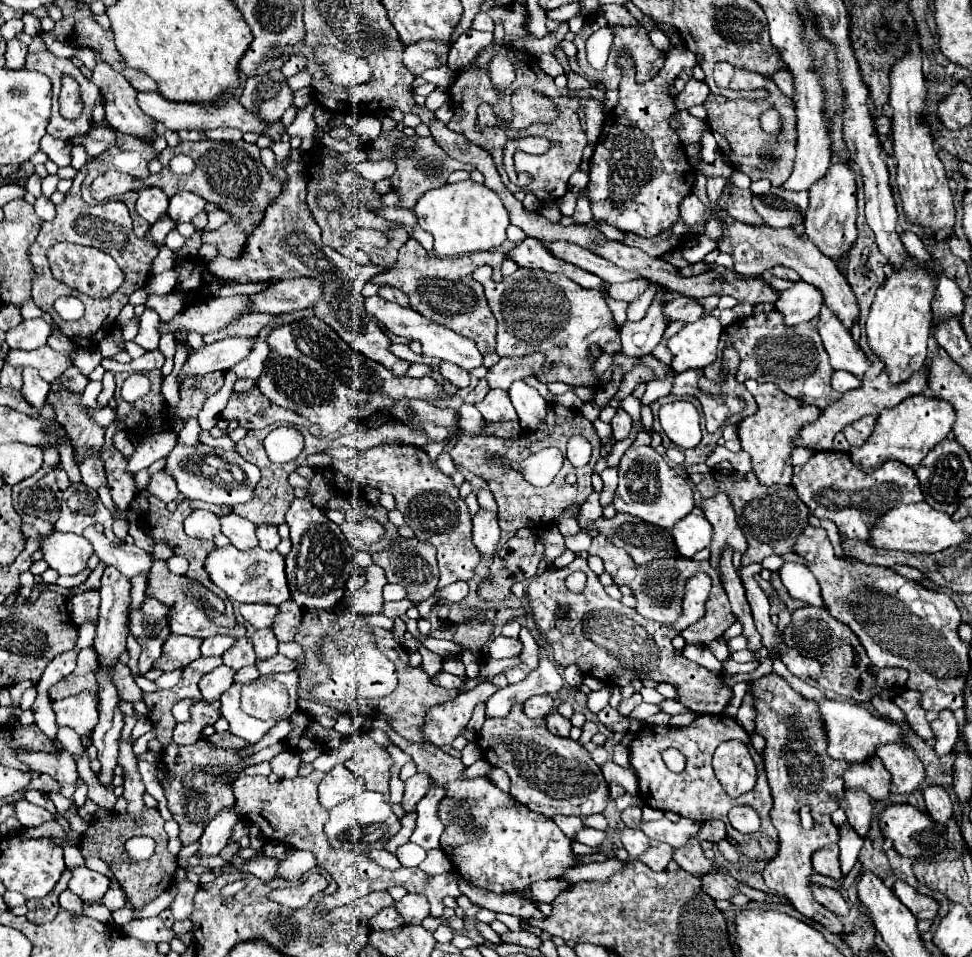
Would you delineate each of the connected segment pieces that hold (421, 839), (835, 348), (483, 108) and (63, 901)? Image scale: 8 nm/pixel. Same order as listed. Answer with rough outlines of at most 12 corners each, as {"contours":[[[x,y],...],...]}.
{"contours":[[[431,790],[417,804],[411,842],[439,848],[443,822],[437,816],[445,790]],[[823,306],[815,318],[833,370],[857,378],[871,362],[837,314]],[[479,104],[479,130],[493,128],[497,118],[489,104]],[[65,890],[59,904],[73,914],[81,914],[83,902],[77,894]]]}

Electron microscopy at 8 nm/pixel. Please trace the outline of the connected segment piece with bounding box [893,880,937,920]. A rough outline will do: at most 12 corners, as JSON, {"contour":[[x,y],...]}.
{"contour":[[895,880],[893,892],[917,920],[933,920],[937,902]]}

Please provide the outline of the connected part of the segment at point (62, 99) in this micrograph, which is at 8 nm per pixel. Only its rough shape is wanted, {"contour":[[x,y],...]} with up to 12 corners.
{"contour":[[61,92],[59,112],[65,118],[77,118],[83,110],[79,96]]}

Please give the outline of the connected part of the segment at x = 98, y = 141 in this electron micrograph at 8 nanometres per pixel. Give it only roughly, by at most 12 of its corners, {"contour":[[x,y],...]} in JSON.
{"contour":[[91,128],[73,146],[83,146],[87,156],[109,150],[117,142],[113,128]]}

